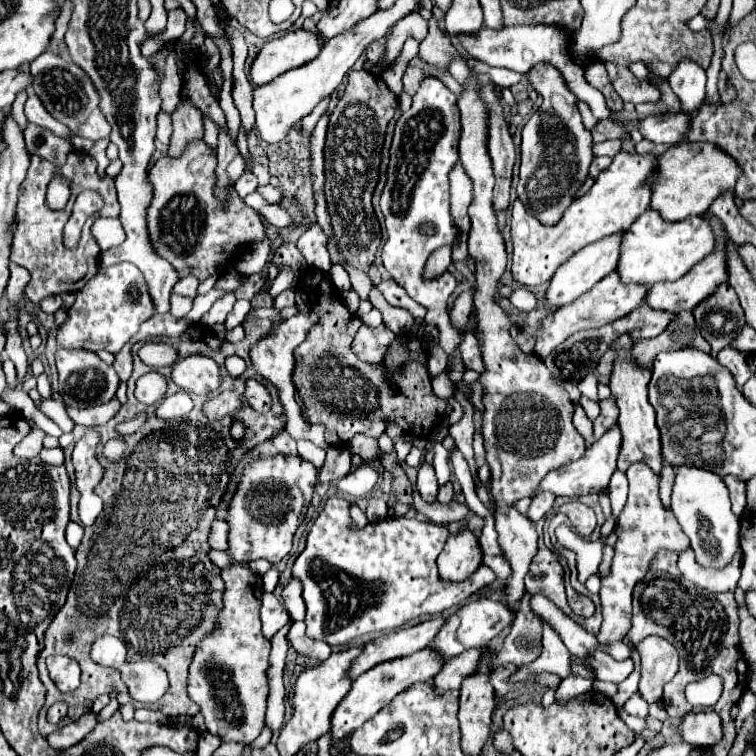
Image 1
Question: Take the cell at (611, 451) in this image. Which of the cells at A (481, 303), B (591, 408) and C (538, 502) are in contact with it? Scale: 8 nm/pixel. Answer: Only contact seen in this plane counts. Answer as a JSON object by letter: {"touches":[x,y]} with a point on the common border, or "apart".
{"A":{"touches":[559,467]},"B":"apart","C":{"touches":[549,491]}}

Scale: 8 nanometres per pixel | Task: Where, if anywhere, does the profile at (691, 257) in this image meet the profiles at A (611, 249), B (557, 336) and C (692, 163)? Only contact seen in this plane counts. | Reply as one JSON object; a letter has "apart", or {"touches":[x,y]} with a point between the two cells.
{"A":{"touches":[620,250]},"B":{"touches":[629,282]},"C":{"touches":[672,220]}}

